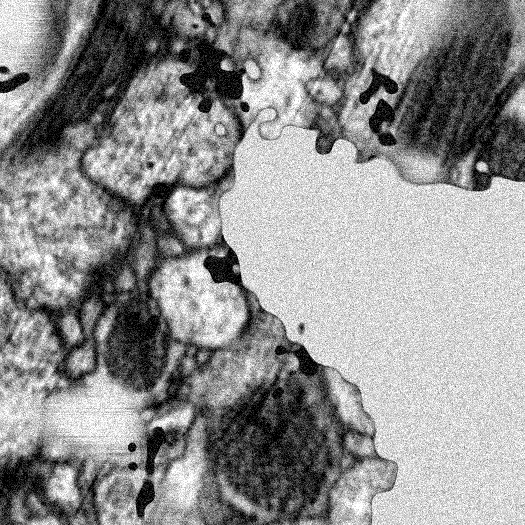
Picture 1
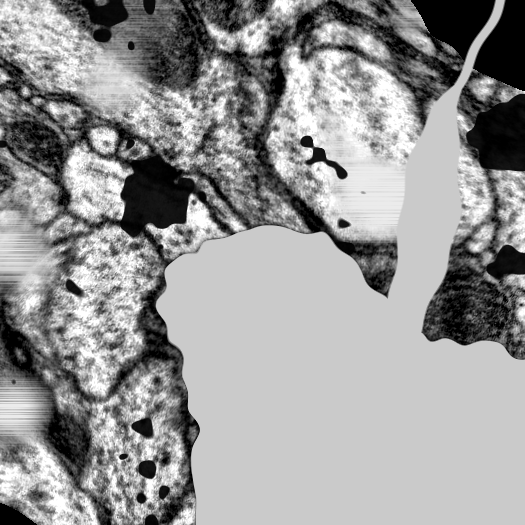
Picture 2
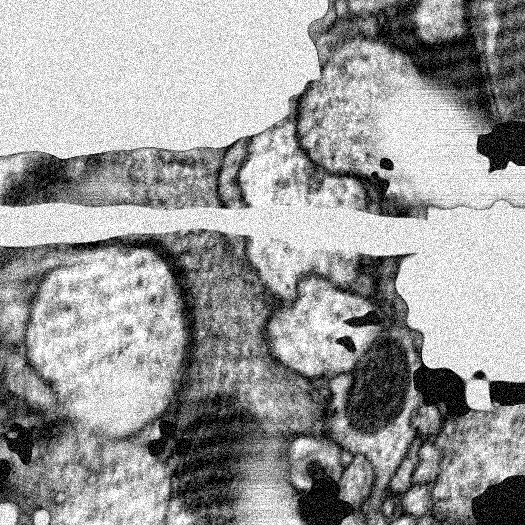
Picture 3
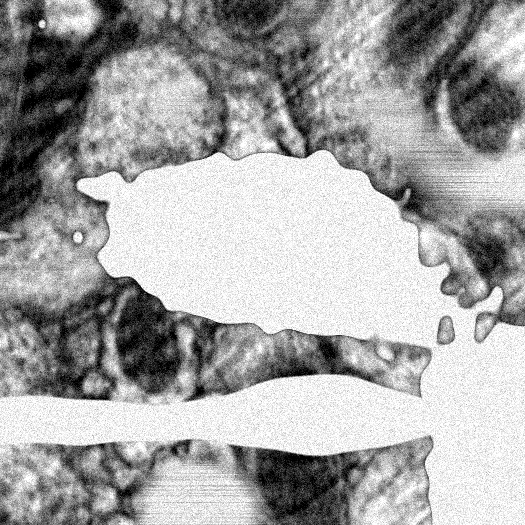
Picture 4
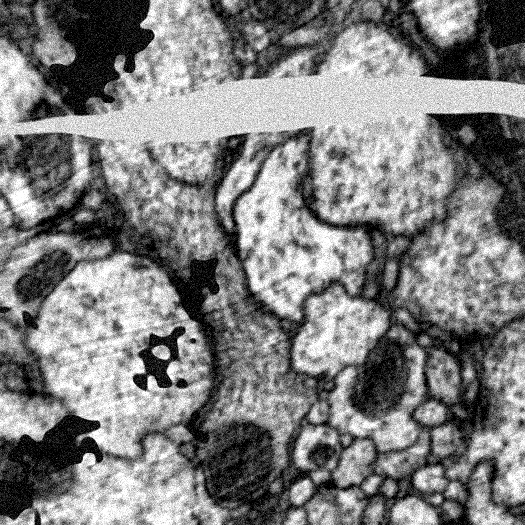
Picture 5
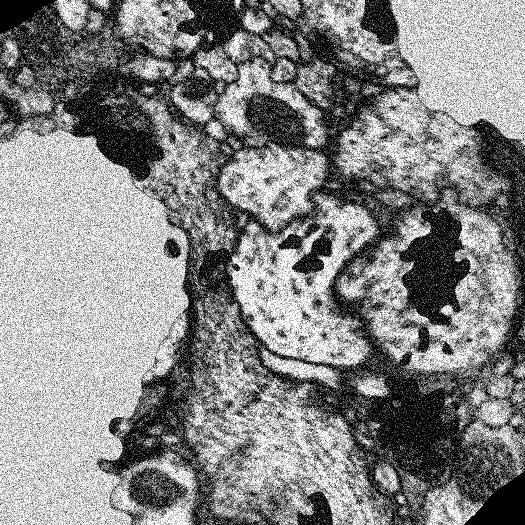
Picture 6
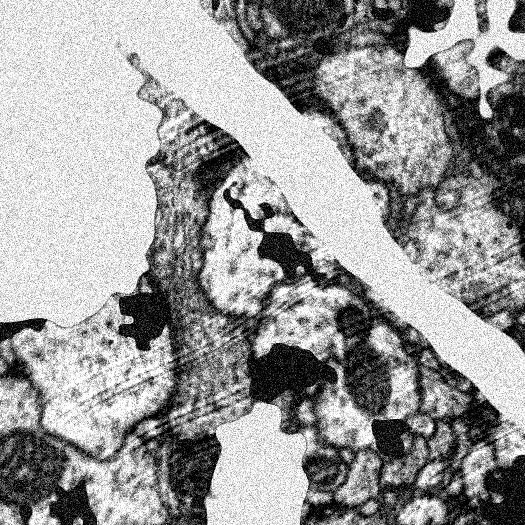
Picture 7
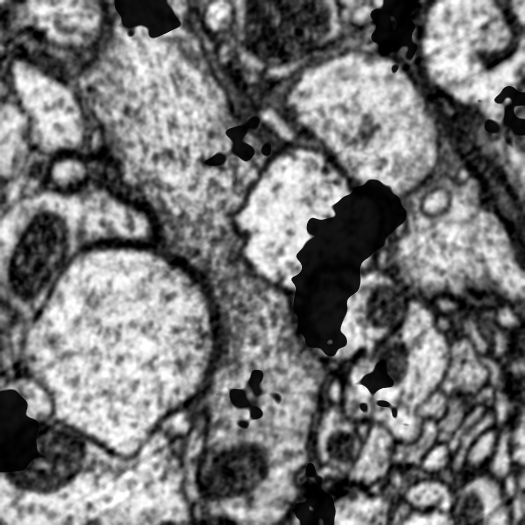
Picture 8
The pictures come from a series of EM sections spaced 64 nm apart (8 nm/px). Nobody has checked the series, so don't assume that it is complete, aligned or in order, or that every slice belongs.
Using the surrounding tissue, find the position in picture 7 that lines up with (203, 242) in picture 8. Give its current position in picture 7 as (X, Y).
(169, 254)

